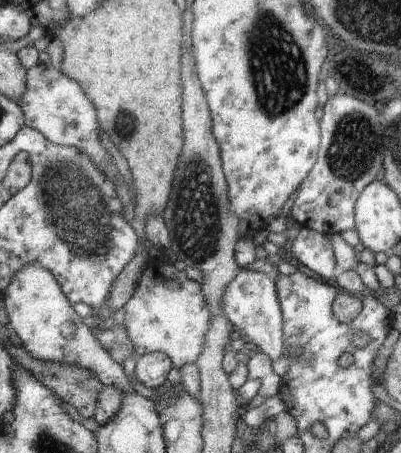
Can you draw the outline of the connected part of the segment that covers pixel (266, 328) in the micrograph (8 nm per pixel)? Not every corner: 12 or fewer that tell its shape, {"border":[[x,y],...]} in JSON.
{"border":[[240,269],[219,302],[273,363],[285,353],[272,275]]}

